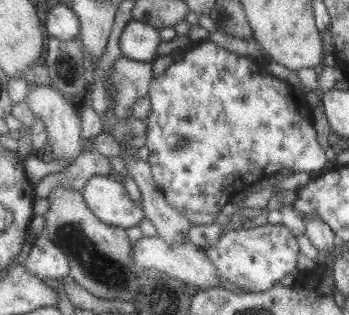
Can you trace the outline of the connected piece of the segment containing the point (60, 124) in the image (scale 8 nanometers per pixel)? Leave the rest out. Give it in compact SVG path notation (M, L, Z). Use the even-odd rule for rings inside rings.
M36 85L36 89L28 91L26 103L35 117L40 118L46 126L47 142L52 149L52 161L60 159L71 163L84 151L85 140L81 136L81 119L76 114L73 99L67 98L52 86Z

